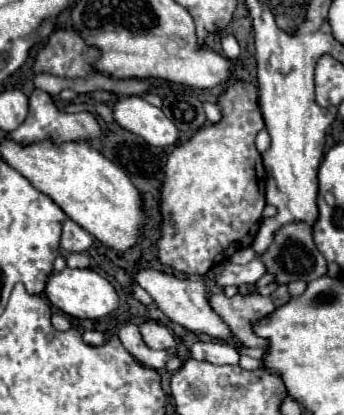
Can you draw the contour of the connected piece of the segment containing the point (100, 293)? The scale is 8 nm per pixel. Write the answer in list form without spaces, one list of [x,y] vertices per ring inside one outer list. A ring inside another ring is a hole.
[[[65,267],[61,273],[51,273],[47,279],[47,285],[45,285],[45,295],[51,301],[51,305],[55,305],[63,313],[77,317],[77,319],[99,319],[99,317],[105,317],[111,311],[115,311],[119,305],[119,297],[115,293],[113,285],[91,269]]]

